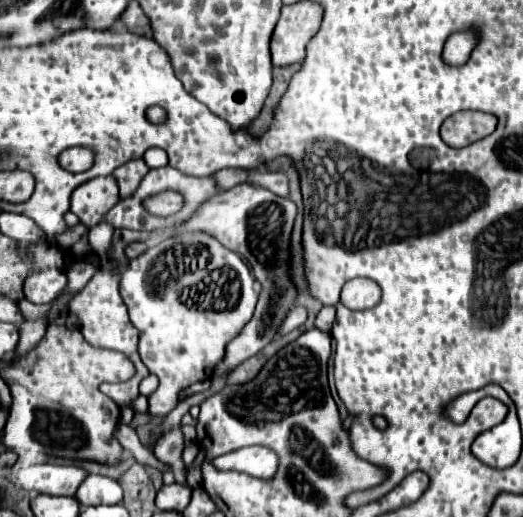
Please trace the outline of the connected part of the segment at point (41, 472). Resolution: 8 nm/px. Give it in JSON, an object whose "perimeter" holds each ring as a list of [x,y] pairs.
{"perimeter":[[[33,465],[21,469],[17,475],[19,485],[25,491],[45,493],[45,495],[75,495],[77,487],[87,477],[87,471],[81,467],[65,467],[65,465]]]}

